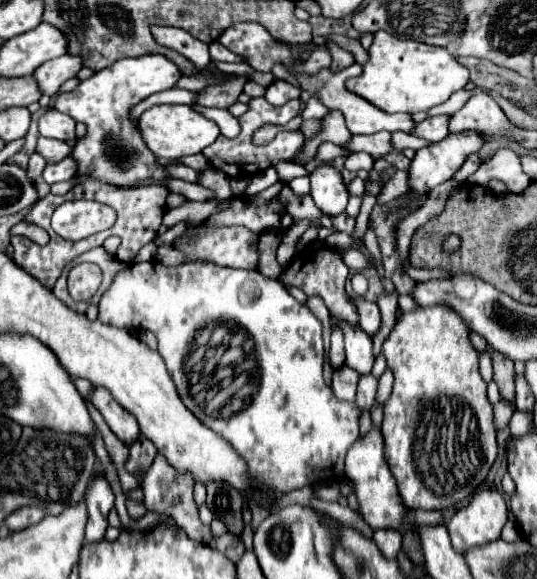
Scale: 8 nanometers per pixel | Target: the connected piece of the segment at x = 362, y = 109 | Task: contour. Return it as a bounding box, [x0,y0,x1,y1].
[296,63,414,135]

